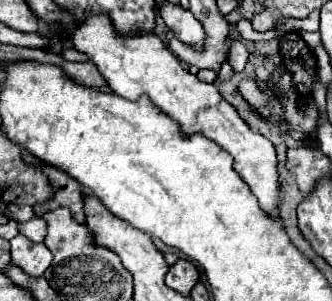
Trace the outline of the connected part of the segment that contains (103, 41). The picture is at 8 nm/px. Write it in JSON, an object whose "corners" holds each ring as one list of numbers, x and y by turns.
{"corners":[[91,16,75,28,69,40,79,52,85,52,91,58,91,62,105,76,115,94,127,100,139,100,147,92,149,100,181,126,183,136,203,134,223,150,227,150,235,160,233,168,259,198,263,212,279,214,281,184,277,170,277,152,271,140,245,124,239,112,219,94,215,84,201,82,195,74,185,70,155,34,123,38,113,30,113,24,105,16]]}

